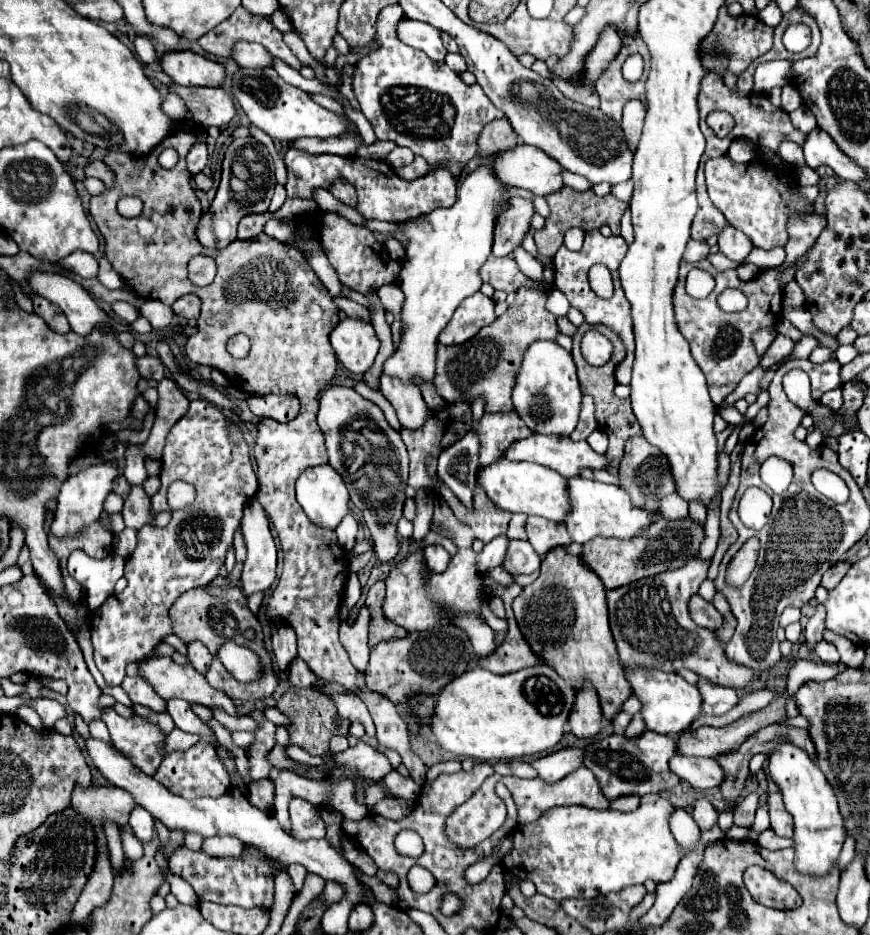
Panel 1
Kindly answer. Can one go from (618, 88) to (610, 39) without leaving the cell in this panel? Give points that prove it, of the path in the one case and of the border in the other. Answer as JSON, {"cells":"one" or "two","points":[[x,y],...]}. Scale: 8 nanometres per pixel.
{"cells":"two","points":[[593,86],[596,80],[604,73],[604,70],[616,59],[616,56],[618,56],[625,44],[624,42]]}

